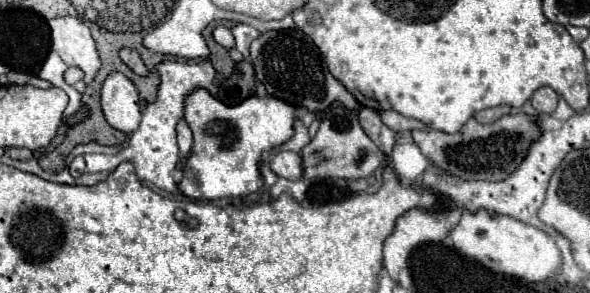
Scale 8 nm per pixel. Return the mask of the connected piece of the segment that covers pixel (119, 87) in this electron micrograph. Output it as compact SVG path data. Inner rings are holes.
M110 74L101 89L101 106L107 122L132 134L140 124L140 98L134 84L124 74Z

